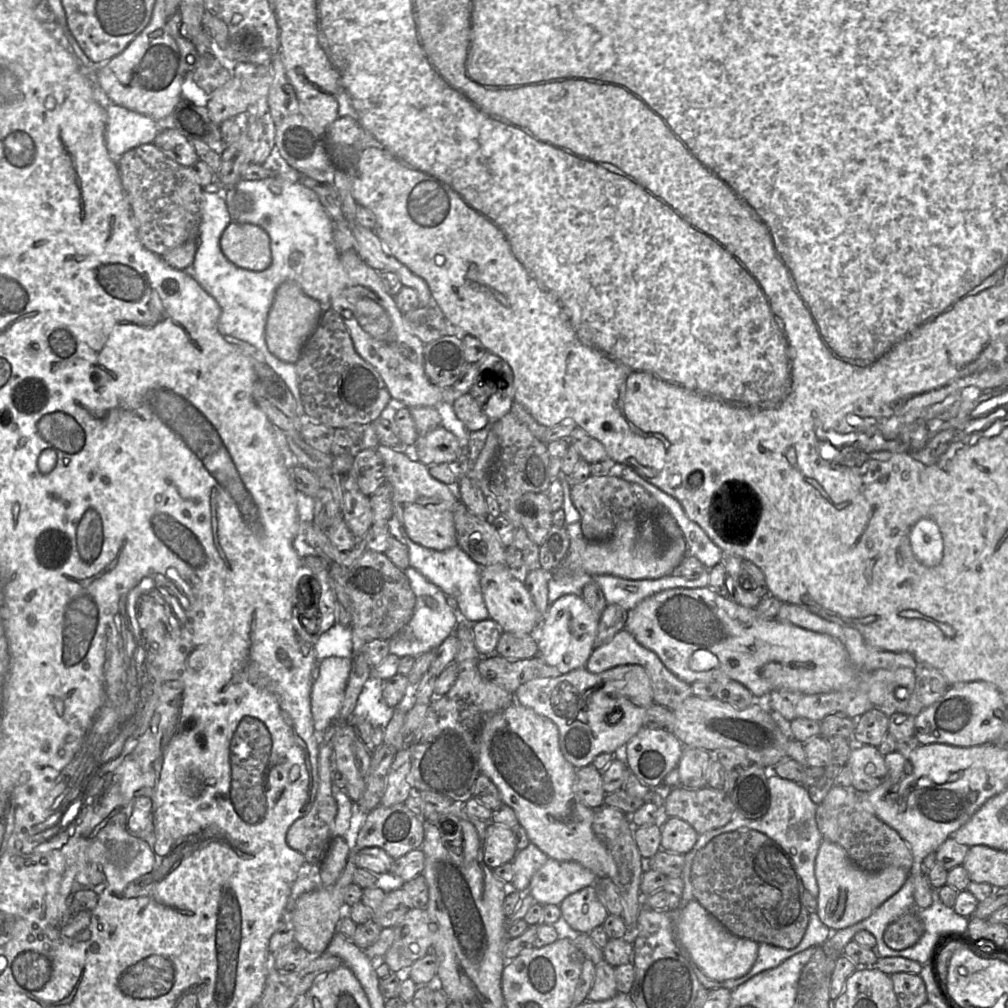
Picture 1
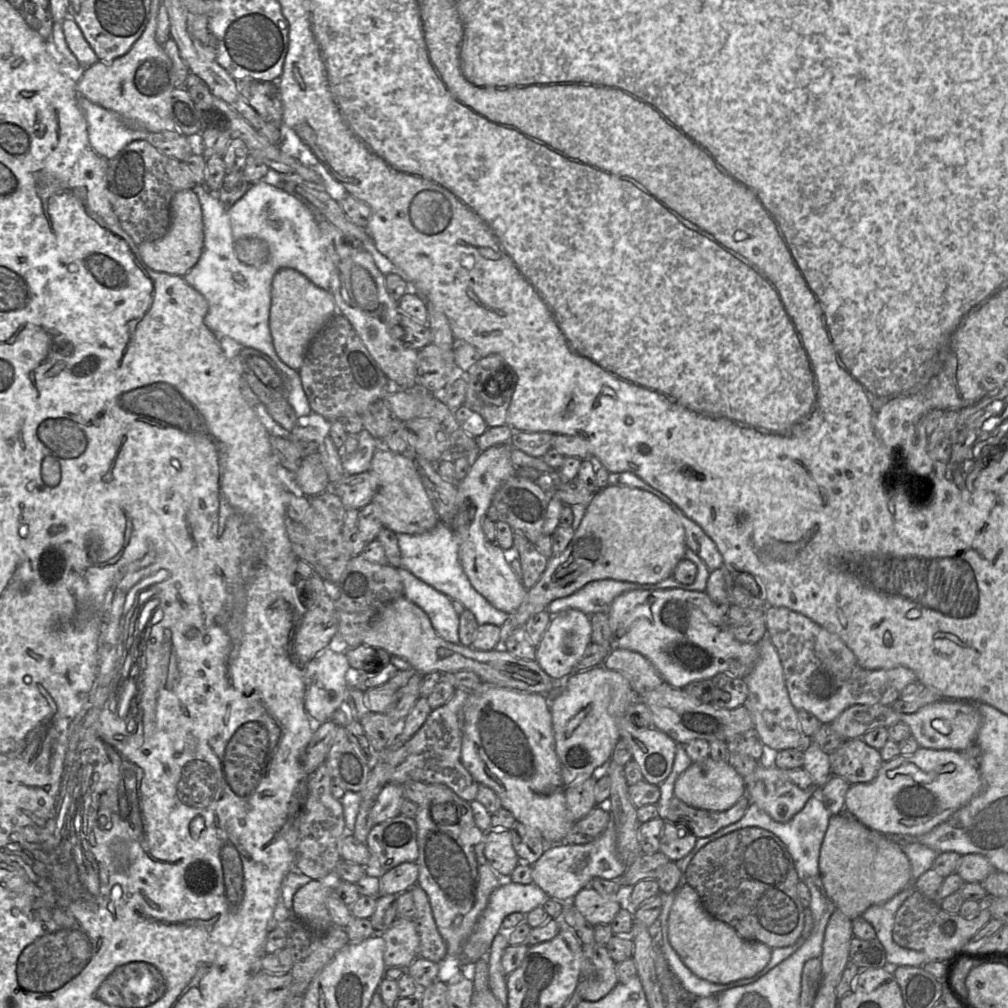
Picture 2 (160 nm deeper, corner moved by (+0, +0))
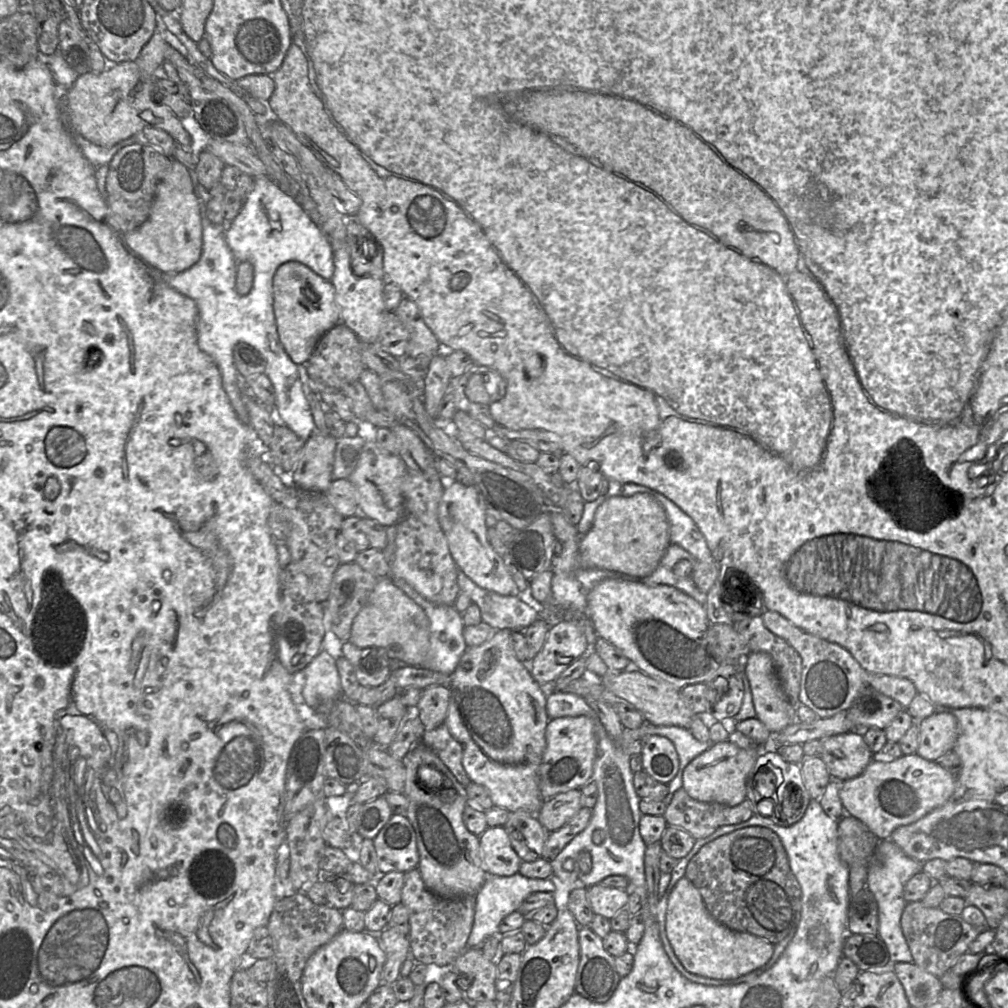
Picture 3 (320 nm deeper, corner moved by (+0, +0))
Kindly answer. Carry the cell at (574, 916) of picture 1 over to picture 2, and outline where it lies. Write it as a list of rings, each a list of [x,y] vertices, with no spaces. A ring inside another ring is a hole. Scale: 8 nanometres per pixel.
[[[591,887],[581,889],[572,899],[571,904],[593,926],[610,924],[621,909],[618,896],[602,896]]]

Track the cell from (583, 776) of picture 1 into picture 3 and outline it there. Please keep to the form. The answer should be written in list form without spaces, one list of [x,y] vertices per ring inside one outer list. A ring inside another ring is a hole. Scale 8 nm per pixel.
[[[574,789],[544,801],[536,817],[545,830],[551,833],[568,823],[581,808],[581,791]]]

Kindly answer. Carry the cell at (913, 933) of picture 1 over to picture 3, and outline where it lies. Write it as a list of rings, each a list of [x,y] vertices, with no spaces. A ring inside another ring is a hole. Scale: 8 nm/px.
[[[921,901],[906,904],[901,915],[901,928],[915,963],[922,970],[941,977],[954,965],[957,959],[968,952],[970,944],[984,930],[985,926],[973,926],[960,915],[947,914],[939,907],[929,908]]]

